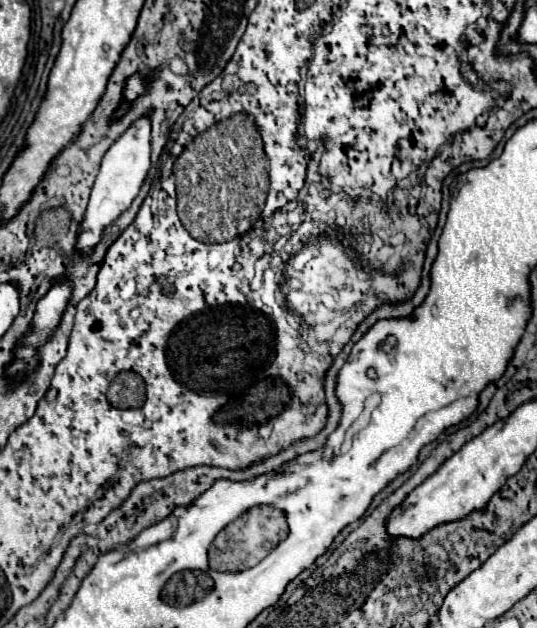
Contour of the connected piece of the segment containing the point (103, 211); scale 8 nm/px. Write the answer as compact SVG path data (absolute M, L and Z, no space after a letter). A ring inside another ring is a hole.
M139 117L113 143L113 147L109 147L109 151L103 157L101 171L99 171L97 181L95 181L93 191L91 191L87 215L85 215L83 225L81 225L81 233L79 233L79 241L77 241L79 251L91 253L97 247L97 243L101 241L103 229L109 223L113 223L113 219L117 219L131 205L131 201L137 197L137 193L139 193L139 189L147 177L147 171L149 171L149 163L151 163L149 157L151 157L151 119Z

